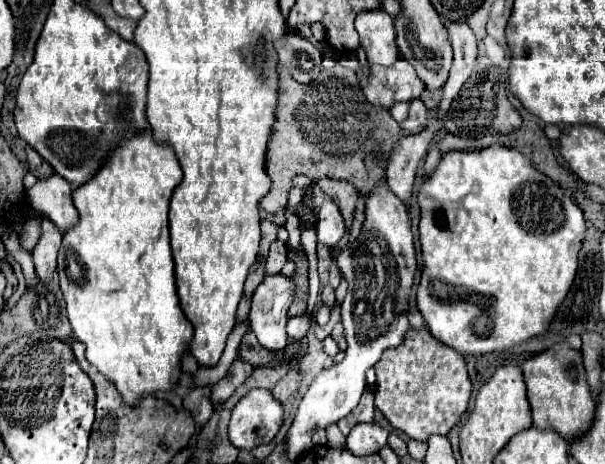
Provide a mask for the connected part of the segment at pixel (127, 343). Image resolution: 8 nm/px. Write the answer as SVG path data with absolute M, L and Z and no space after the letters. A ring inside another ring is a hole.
M148 126L142 130L142 134L136 134L130 140L122 140L118 144L118 148L110 154L110 158L106 158L106 162L102 164L102 170L98 170L88 182L84 182L82 186L78 186L72 192L72 200L78 210L78 222L64 232L64 240L62 240L60 252L58 252L60 288L64 294L66 306L68 306L68 318L74 328L74 338L80 340L82 344L86 344L88 362L94 364L104 376L112 378L114 386L118 388L118 392L126 404L134 404L144 394L154 394L158 390L164 390L164 392L172 390L172 386L176 384L176 380L180 376L180 352L186 350L186 346L190 342L190 322L186 322L186 316L182 314L182 310L178 306L178 296L174 290L174 262L172 262L170 236L168 236L168 206L170 206L170 198L172 198L172 192L178 186L178 182L182 182L182 170L180 170L180 164L178 164L178 158L174 154L172 146L168 142L154 140L152 128Z

